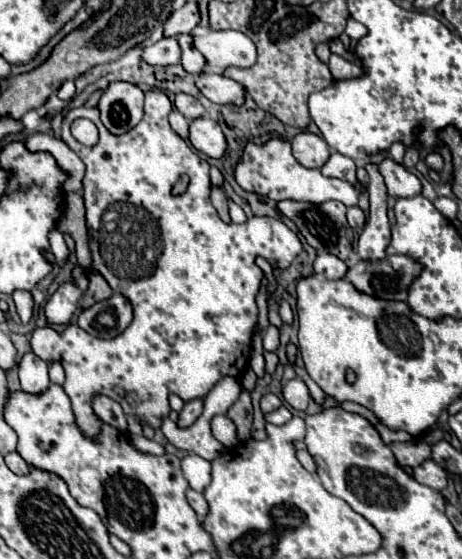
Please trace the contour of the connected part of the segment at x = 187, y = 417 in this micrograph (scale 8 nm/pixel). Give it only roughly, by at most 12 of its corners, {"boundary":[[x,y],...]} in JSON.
{"boundary":[[201,399],[185,403],[177,425],[189,425],[201,415]]}

